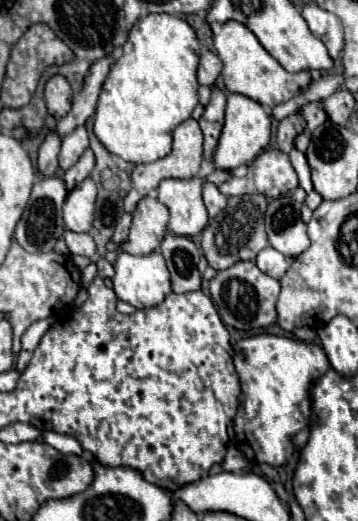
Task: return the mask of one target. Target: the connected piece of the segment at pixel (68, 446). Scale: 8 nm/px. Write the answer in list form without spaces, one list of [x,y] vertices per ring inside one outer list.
[[[45,431],[43,439],[45,439],[47,445],[55,447],[63,455],[81,455],[83,453],[81,445],[73,437],[69,437],[69,435],[61,435],[61,433],[55,433],[55,431]]]

